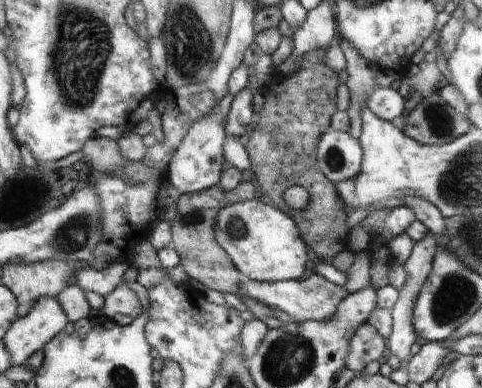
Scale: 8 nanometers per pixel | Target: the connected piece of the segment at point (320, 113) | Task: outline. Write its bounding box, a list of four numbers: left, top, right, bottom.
[246,48,350,262]

